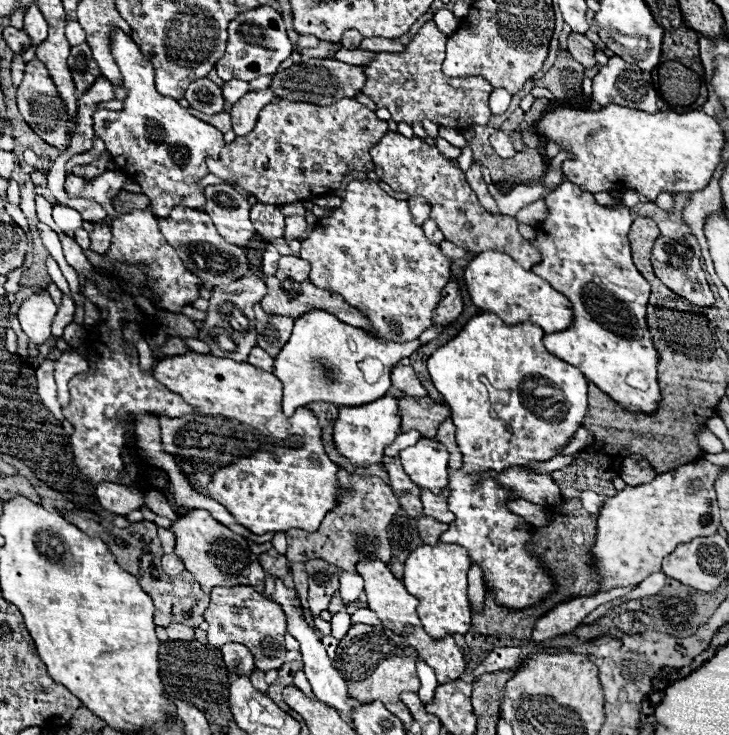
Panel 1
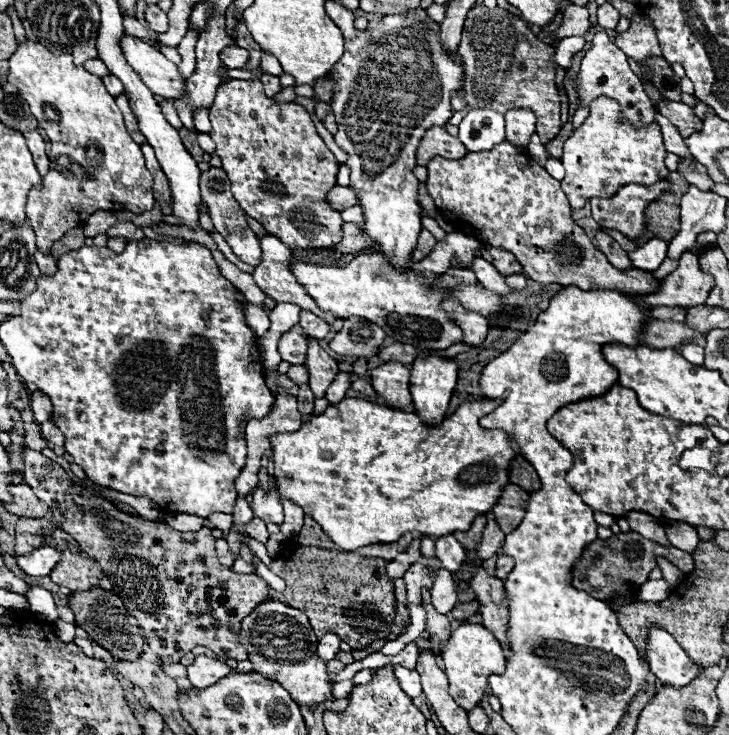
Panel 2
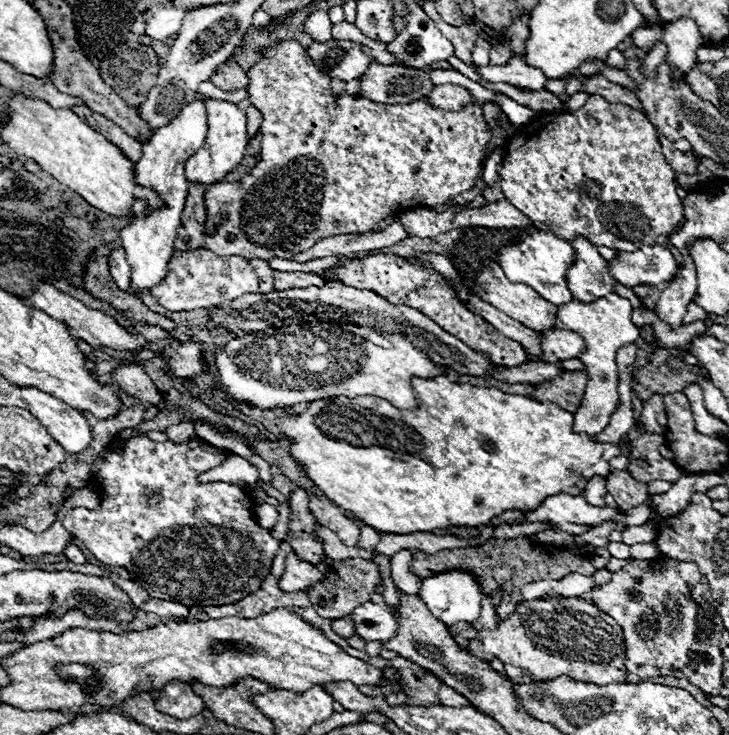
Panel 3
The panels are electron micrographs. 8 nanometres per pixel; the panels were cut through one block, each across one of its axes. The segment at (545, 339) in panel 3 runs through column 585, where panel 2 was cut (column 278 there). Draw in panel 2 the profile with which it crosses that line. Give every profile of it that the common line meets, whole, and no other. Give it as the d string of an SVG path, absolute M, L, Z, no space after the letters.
M292 328L284 332L284 336L278 340L278 352L282 360L290 364L304 364L306 360L306 334L302 334L298 328Z

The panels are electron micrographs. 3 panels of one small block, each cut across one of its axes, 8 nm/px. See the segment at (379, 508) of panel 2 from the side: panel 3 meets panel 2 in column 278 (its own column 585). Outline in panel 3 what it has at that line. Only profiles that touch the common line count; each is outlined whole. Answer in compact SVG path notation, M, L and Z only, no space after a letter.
M438 378L438 380L412 380L412 388L416 396L420 398L420 408L410 412L410 410L400 410L382 398L370 398L370 396L360 396L360 398L326 398L326 400L316 400L310 404L310 408L300 414L300 416L282 416L278 418L278 426L284 430L286 436L294 438L292 446L292 456L302 464L302 470L310 476L310 480L330 496L330 500L340 506L346 516L358 518L372 526L378 532L388 532L388 534L412 534L412 532L432 532L436 528L448 528L448 526L488 526L492 518L504 514L506 510L522 510L522 512L534 512L548 496L554 494L572 494L578 496L586 492L586 484L590 478L600 476L608 478L612 474L610 460L616 456L622 456L620 448L614 444L606 442L596 442L588 434L576 434L572 430L574 426L574 416L568 410L558 408L552 402L538 402L530 396L520 396L520 394L508 394L502 392L500 388L478 388L470 384L452 384L448 378Z

